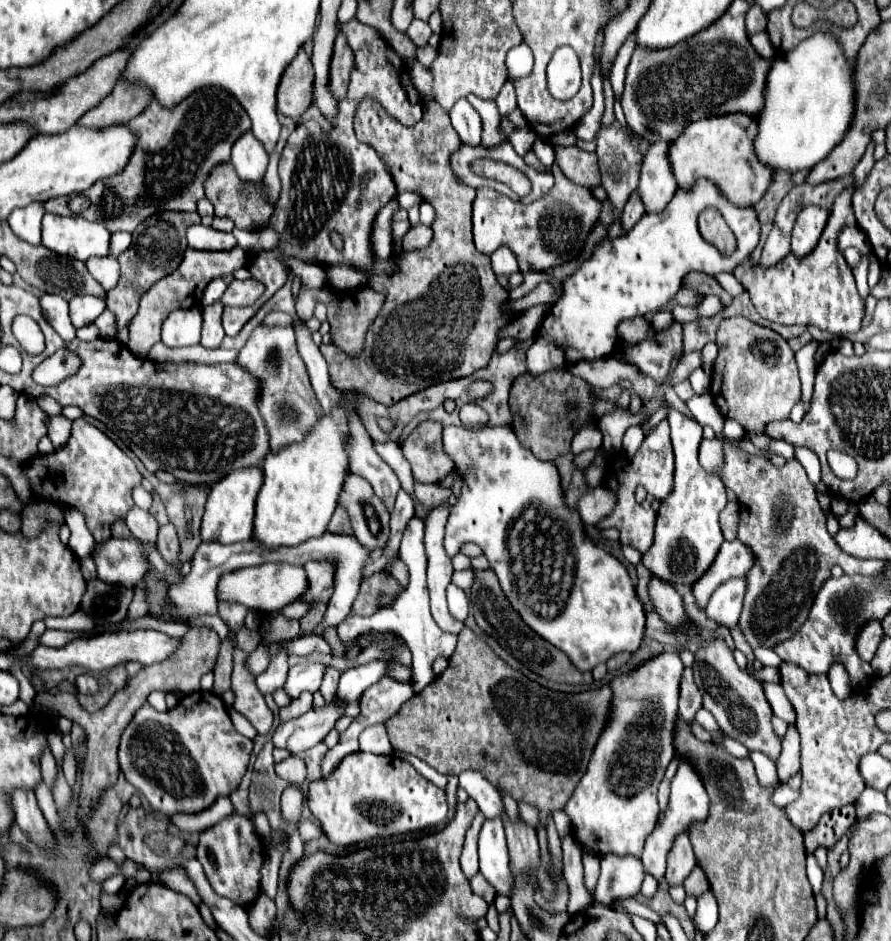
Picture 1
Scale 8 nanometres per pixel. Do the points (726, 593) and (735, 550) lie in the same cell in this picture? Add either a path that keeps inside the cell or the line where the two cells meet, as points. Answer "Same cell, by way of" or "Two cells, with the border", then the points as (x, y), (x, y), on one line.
Two cells, with the border (704, 609), (707, 607), (713, 592), (721, 584), (724, 584), (731, 578), (746, 577)

